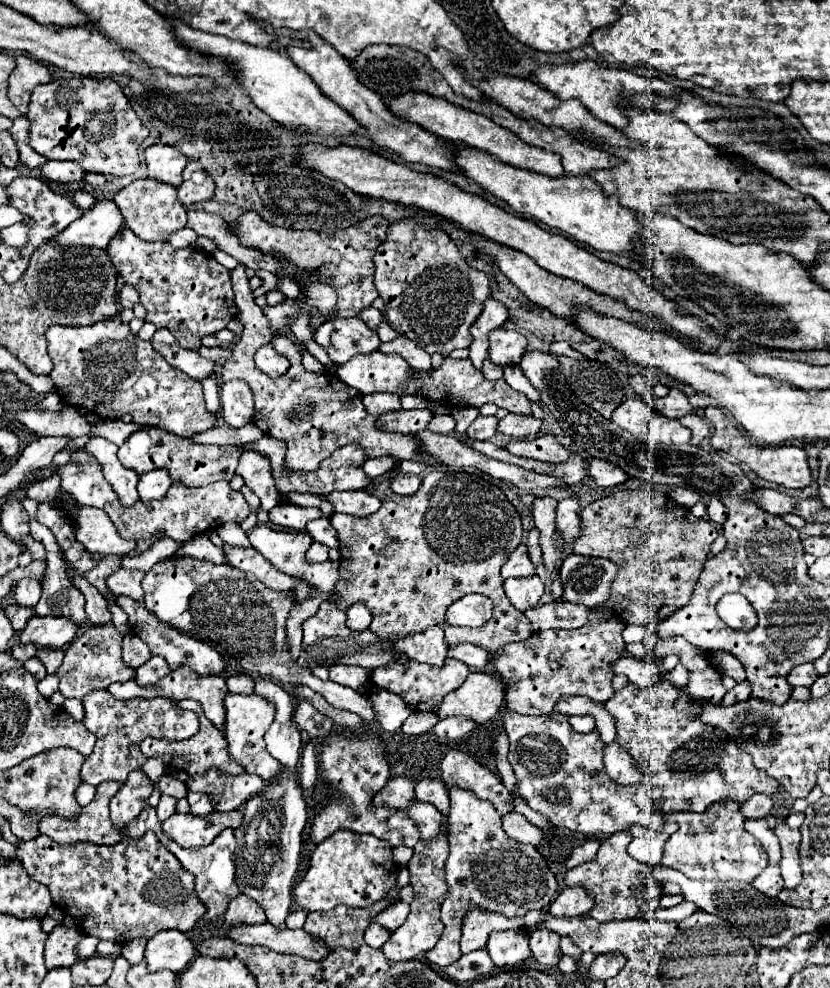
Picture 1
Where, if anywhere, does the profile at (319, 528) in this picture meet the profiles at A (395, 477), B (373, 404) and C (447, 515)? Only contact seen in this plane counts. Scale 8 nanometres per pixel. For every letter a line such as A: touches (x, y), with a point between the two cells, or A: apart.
A: apart
B: apart
C: touches (336, 532)

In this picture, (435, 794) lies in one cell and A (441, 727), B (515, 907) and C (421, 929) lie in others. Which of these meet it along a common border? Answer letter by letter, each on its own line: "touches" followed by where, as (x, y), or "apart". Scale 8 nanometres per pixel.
A: apart
B: touches (449, 802)
C: apart

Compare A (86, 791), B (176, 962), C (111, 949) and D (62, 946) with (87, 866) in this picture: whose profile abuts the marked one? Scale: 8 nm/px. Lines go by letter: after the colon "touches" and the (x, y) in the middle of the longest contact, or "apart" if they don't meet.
A: apart
B: touches (167, 929)
C: touches (111, 940)
D: touches (79, 929)

